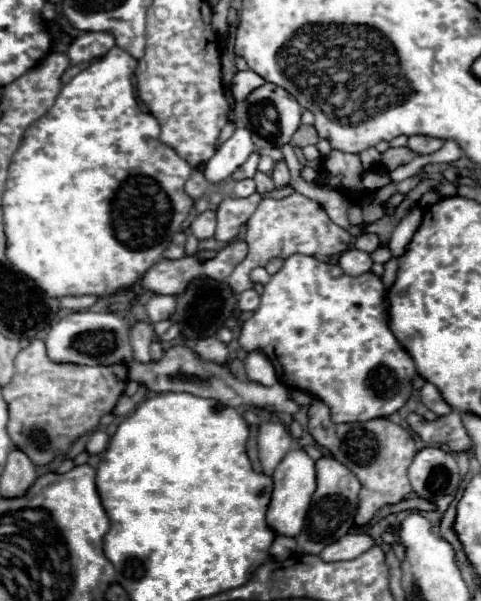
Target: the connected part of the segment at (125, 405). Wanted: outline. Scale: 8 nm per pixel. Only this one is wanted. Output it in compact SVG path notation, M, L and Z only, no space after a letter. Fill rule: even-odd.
M138 391L134 397L124 397L118 401L118 405L114 407L114 415L118 417L126 417L130 411L134 411L134 407L146 397L146 391Z

